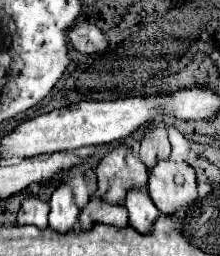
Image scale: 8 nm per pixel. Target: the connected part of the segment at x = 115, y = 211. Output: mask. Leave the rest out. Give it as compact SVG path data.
M92 197L90 203L86 205L86 209L80 215L82 227L88 231L90 227L98 225L98 223L106 223L106 225L114 225L114 227L128 227L128 211L124 205L108 205L102 203L102 199Z

